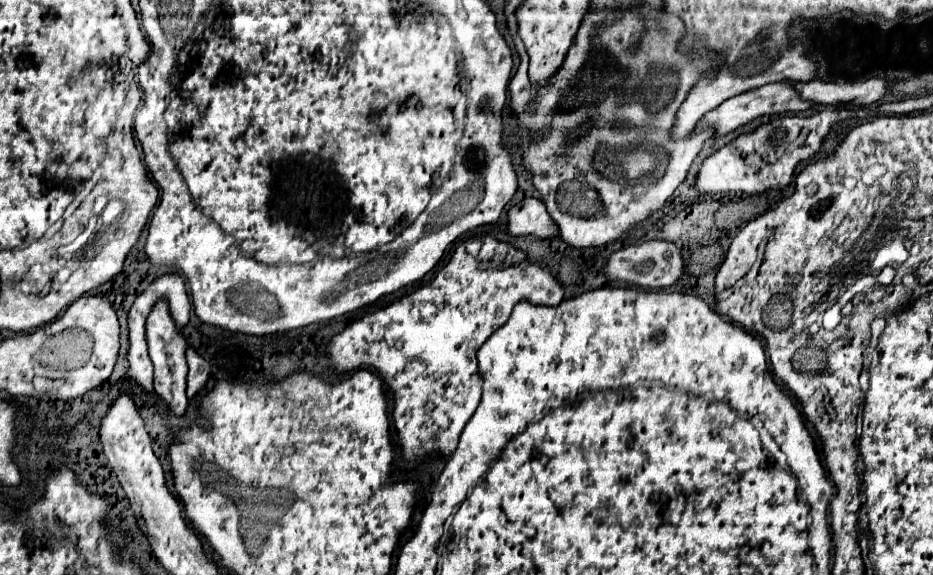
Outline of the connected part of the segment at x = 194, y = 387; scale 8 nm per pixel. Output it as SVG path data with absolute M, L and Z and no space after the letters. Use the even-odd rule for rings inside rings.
M188 346L186 350L186 360L188 360L188 398L194 398L194 394L202 390L204 384L208 382L210 366L192 346Z

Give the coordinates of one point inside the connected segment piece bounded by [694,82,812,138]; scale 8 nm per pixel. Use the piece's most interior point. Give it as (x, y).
(775, 98)

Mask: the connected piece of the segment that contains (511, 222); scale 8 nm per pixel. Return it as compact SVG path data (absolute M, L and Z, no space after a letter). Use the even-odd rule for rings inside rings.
M524 198L522 202L514 204L508 210L508 234L510 236L528 236L528 234L534 234L536 238L554 238L554 236L558 236L558 228L550 220L542 200L538 200L538 198Z

